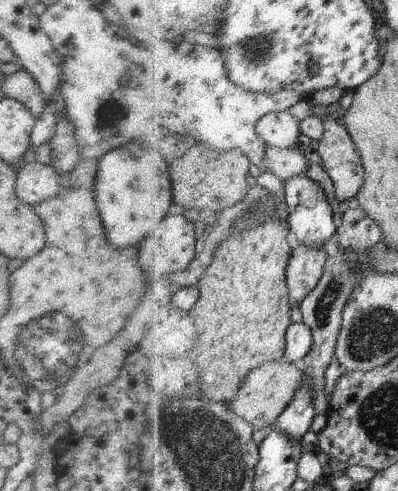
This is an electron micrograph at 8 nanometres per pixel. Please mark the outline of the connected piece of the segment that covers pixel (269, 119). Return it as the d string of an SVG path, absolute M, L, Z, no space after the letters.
M290 111L267 114L258 123L257 129L267 147L282 147L283 149L296 146L303 133L301 121Z

